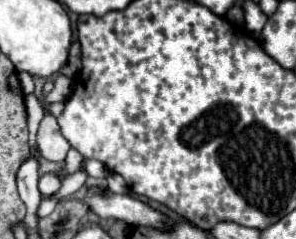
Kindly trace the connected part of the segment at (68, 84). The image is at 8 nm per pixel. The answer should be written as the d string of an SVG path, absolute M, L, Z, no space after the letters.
M58 74L56 82L54 82L54 90L50 94L46 94L44 98L44 114L50 114L48 106L54 104L54 102L66 102L72 94L72 80L64 74Z

